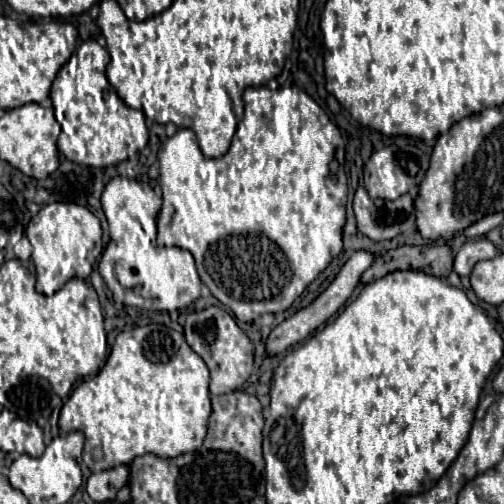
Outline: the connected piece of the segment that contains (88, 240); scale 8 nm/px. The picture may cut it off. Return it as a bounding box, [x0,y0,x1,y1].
[26,202,102,296]

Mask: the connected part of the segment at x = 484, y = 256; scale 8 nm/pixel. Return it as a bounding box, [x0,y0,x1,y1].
[454,238,496,276]

